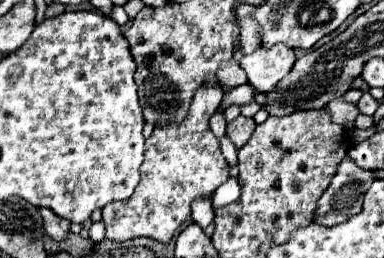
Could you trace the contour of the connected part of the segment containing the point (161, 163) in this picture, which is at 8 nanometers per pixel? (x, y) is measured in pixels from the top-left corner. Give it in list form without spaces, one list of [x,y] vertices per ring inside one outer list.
[[[206,84],[194,94],[190,112],[182,124],[154,126],[154,132],[144,146],[144,162],[140,166],[142,180],[138,188],[130,200],[110,202],[102,208],[108,240],[126,242],[138,236],[148,236],[158,242],[168,242],[178,226],[190,218],[192,200],[212,194],[228,180],[228,162],[208,128],[208,120],[220,108],[222,96],[224,92],[220,84]]]

